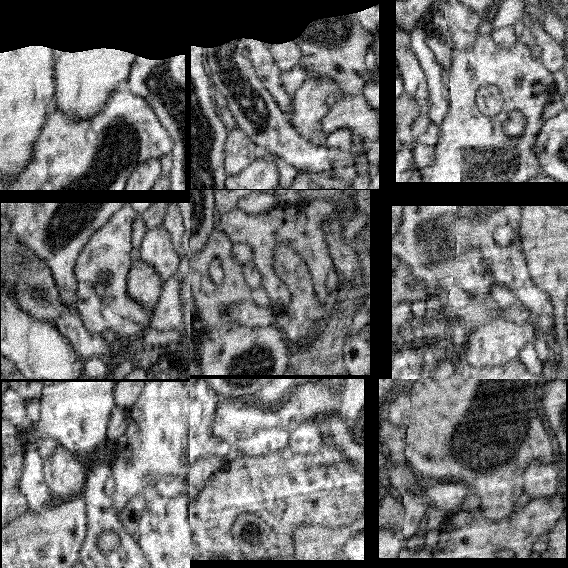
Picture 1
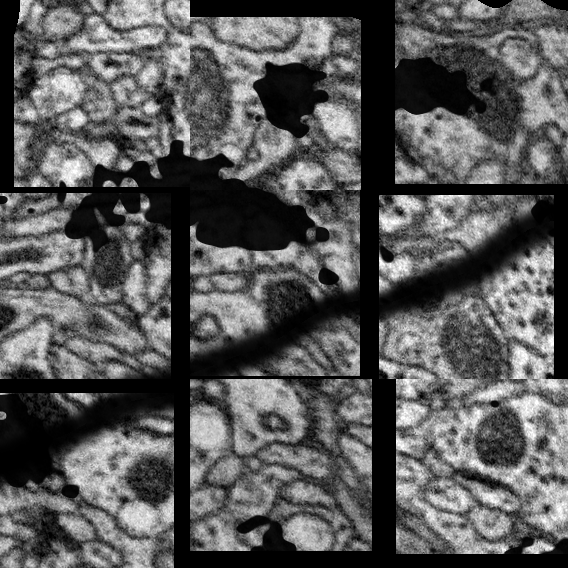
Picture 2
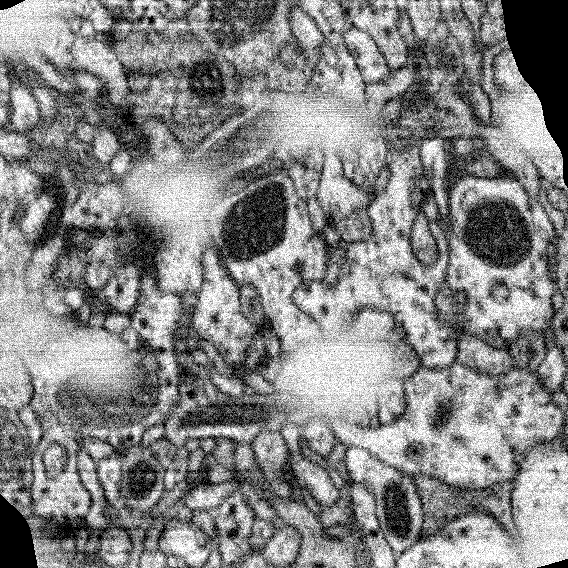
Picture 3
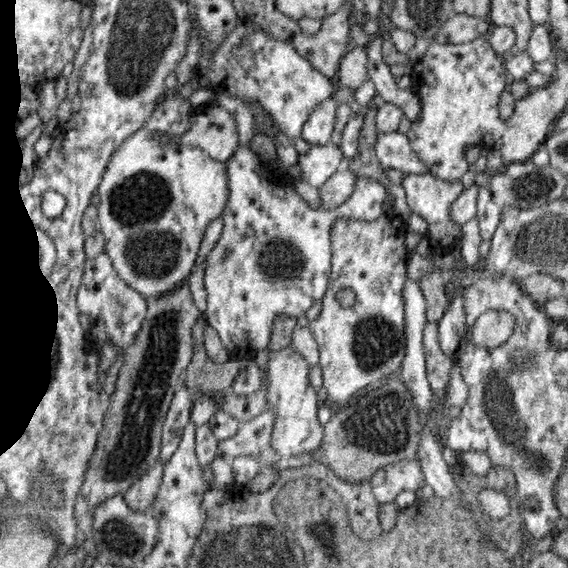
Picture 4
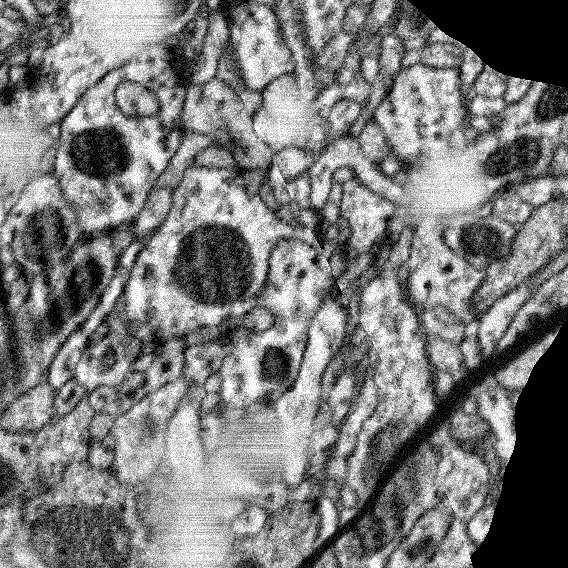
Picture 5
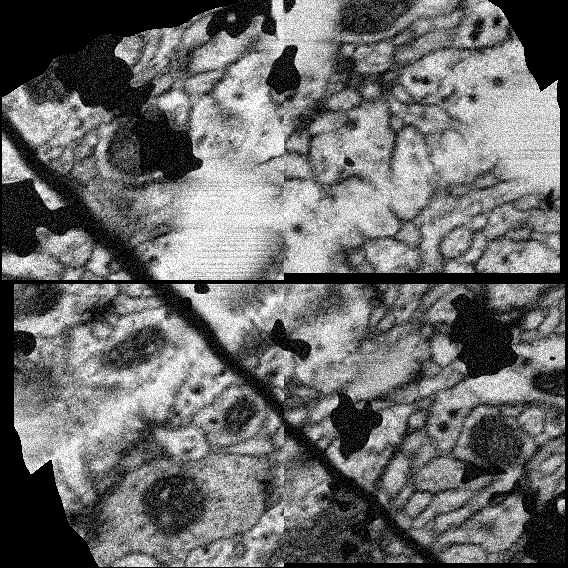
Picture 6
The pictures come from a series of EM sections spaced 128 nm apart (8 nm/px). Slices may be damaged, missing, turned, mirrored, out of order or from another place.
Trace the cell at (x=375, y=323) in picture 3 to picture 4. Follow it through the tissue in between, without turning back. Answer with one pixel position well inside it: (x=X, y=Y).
(x=340, y=188)

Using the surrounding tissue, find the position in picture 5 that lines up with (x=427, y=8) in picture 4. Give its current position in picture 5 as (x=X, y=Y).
(x=419, y=27)

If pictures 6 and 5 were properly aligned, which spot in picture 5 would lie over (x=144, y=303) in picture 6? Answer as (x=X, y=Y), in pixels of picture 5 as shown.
(x=123, y=409)

